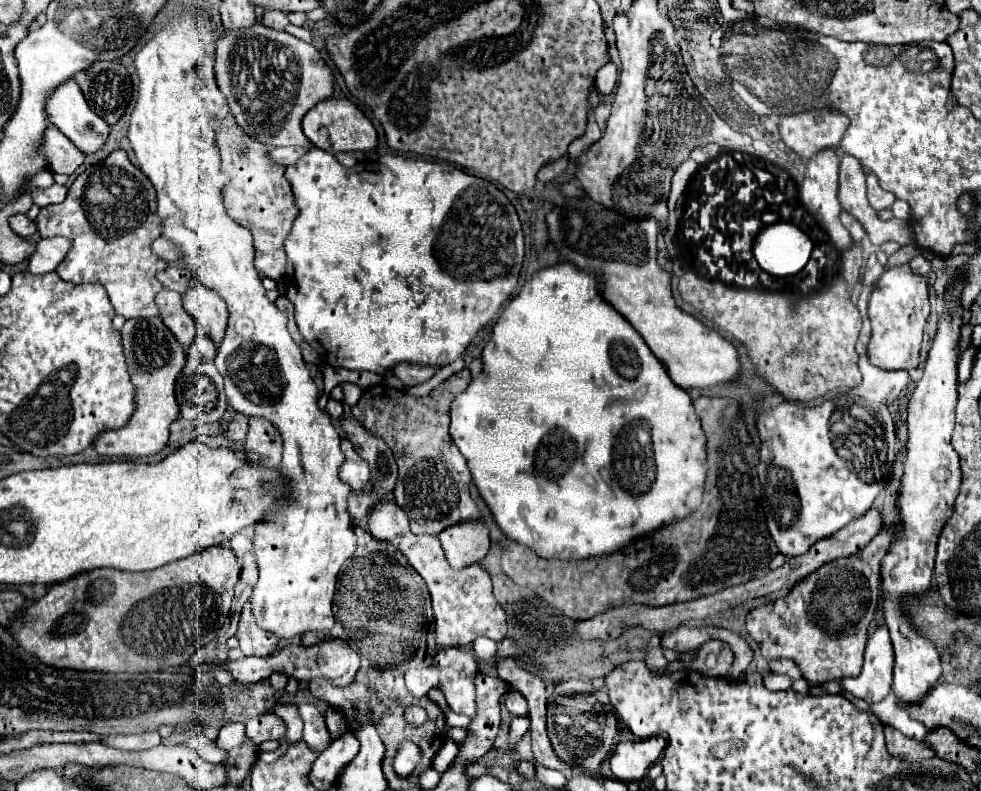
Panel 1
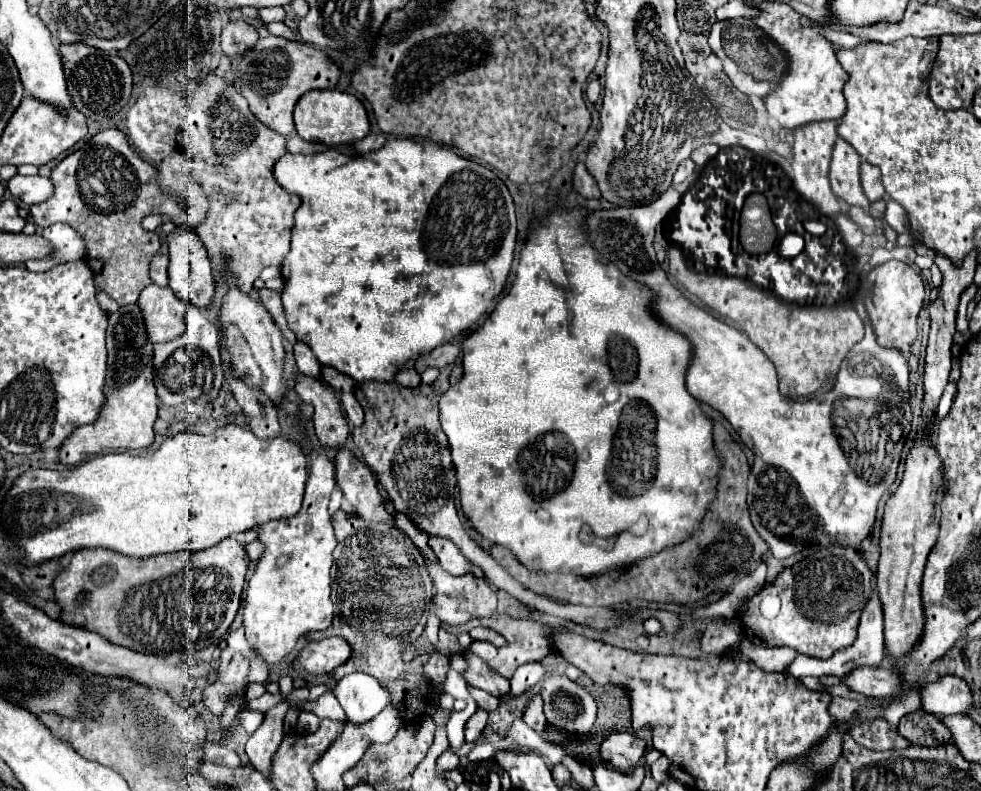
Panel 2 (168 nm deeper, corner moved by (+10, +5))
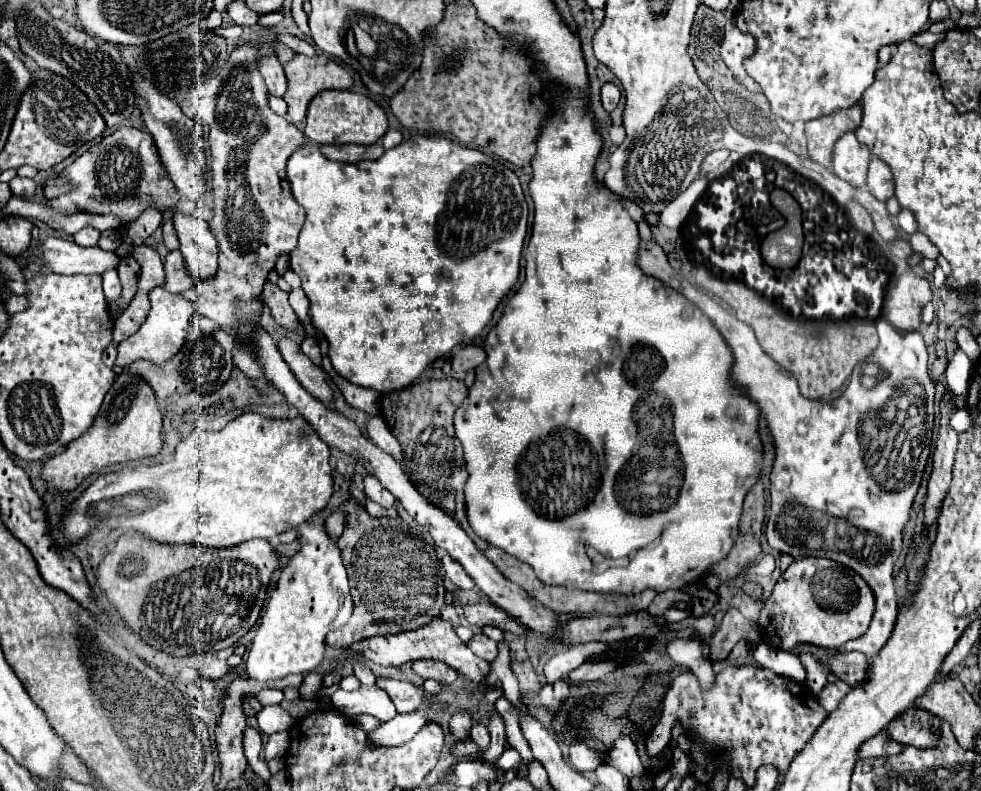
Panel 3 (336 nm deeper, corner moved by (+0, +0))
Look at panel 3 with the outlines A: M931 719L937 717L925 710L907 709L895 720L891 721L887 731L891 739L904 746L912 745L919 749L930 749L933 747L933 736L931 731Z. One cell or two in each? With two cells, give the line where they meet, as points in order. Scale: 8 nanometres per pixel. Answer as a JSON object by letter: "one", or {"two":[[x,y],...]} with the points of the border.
{"A":"one"}

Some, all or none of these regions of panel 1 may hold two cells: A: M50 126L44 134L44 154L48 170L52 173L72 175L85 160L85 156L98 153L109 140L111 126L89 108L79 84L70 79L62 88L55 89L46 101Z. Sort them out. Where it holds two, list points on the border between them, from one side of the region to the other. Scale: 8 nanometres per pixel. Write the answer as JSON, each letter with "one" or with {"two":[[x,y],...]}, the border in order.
{"A":{"two":[[50,124],[58,128],[85,155]]}}

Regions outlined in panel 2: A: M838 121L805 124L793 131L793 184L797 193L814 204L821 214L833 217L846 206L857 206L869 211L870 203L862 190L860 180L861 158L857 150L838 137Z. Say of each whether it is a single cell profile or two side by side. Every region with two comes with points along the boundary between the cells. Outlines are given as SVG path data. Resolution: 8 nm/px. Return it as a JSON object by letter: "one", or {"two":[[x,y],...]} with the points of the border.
{"A":{"two":[[837,136],[831,148],[827,175],[831,191],[845,206]]}}

